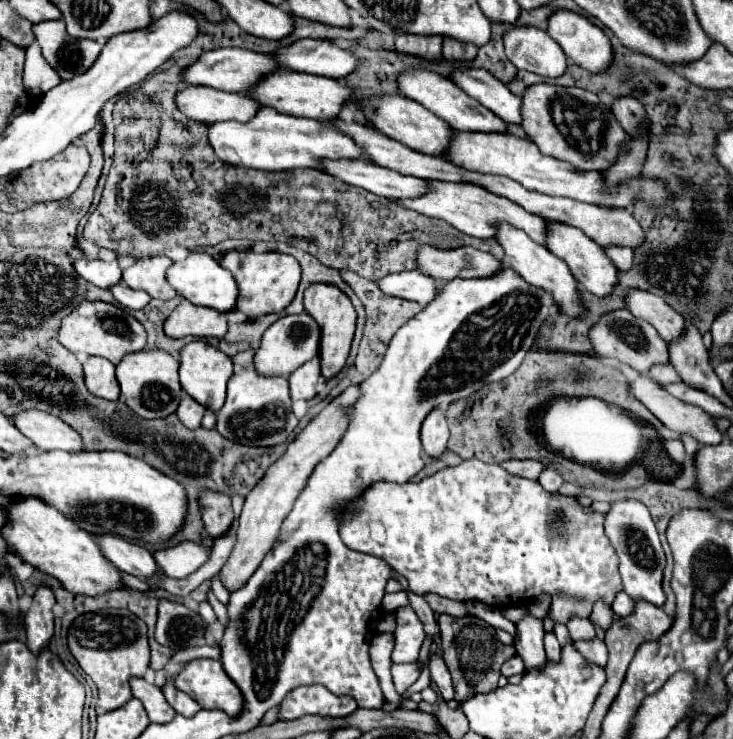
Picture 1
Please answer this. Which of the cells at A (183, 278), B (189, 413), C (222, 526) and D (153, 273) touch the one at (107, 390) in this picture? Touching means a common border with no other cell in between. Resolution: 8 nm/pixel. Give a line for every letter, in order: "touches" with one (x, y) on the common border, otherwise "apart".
A: apart
B: apart
C: apart
D: apart

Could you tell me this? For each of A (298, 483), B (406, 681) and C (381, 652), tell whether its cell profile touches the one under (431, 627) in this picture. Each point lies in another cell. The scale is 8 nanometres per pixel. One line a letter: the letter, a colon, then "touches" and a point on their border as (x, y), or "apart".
A: apart
B: apart
C: apart

